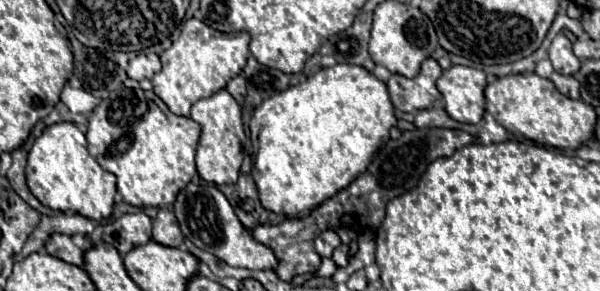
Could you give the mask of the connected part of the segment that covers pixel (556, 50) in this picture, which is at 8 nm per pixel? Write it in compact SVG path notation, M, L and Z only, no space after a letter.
M558 33L554 37L550 45L550 61L554 69L562 75L574 75L580 69L580 61L572 53L572 41L564 33Z

